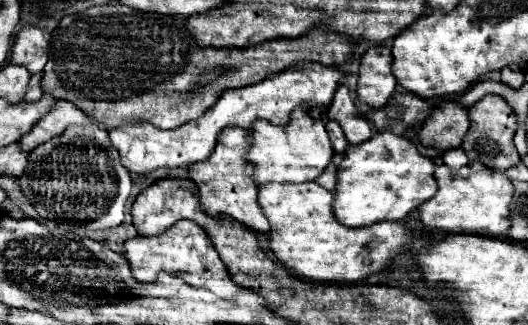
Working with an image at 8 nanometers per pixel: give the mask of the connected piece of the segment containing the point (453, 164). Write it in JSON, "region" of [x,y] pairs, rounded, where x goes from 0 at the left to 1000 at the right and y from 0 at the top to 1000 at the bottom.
{"region":[[[860,455],[860,462],[841,468],[841,474],[837,474],[837,492],[841,492],[841,505],[845,505],[848,517],[856,517],[856,523],[867,523],[867,517],[875,517],[875,511],[886,505],[886,486],[883,486],[883,474],[879,474],[875,455]]]}

